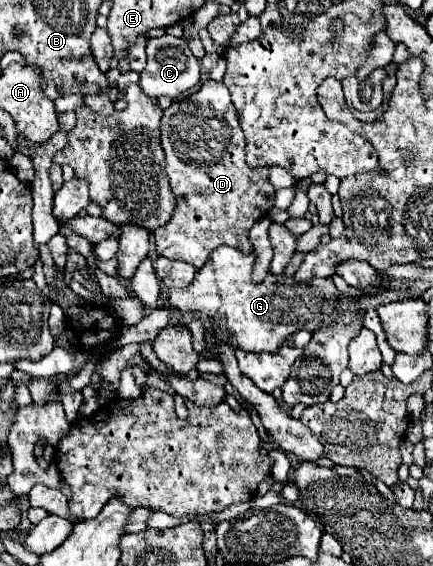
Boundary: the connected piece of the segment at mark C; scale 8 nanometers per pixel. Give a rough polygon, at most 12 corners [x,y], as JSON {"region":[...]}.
{"region":[[182,37],[148,39],[140,87],[184,99],[200,85],[200,61]]}

